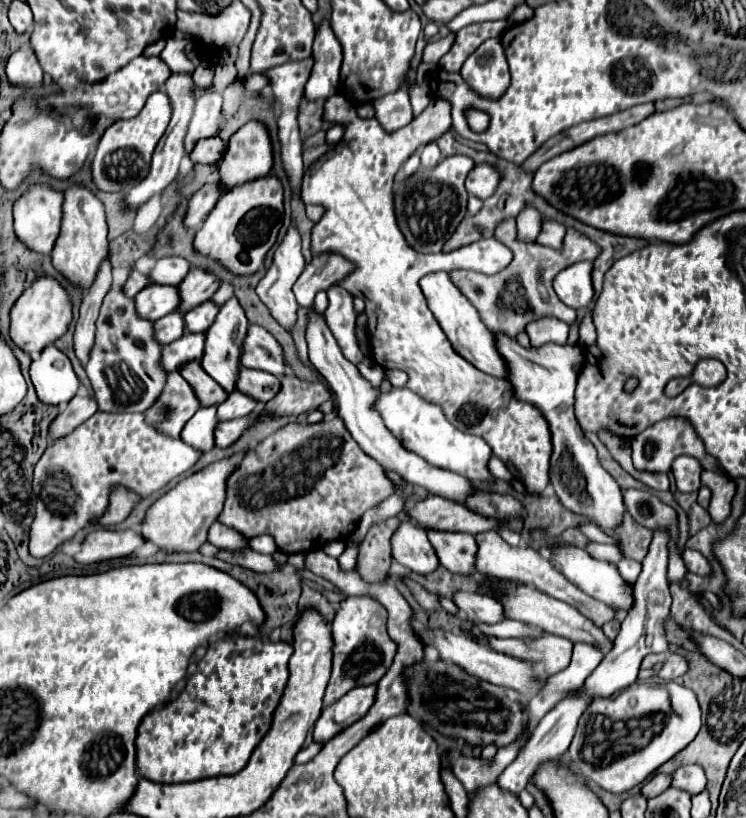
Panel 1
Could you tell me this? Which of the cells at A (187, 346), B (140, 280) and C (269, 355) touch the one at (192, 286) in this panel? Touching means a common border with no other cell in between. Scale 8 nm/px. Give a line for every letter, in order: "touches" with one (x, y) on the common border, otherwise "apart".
A: apart
B: apart
C: apart

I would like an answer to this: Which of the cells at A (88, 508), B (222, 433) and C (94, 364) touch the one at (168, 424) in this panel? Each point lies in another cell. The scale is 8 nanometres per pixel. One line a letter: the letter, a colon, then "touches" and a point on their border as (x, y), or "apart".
A: touches (157, 430)
B: apart
C: touches (157, 395)

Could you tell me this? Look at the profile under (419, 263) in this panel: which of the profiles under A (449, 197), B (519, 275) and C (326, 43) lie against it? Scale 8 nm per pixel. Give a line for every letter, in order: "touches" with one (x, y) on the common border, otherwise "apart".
A: touches (403, 234)
B: touches (490, 274)
C: touches (332, 94)

